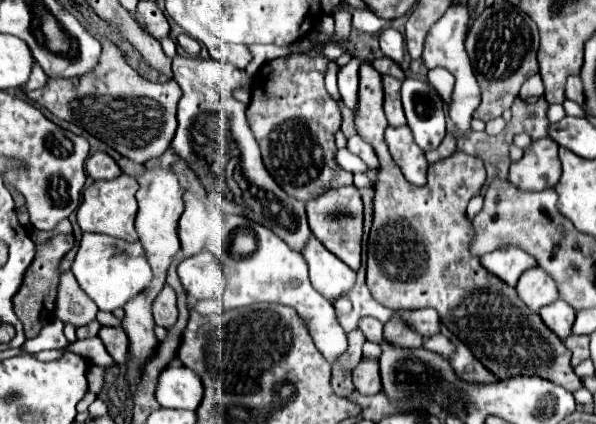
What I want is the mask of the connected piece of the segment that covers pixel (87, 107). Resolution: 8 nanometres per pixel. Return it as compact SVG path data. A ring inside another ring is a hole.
M100 33L92 35L102 45L96 69L76 79L48 79L48 83L40 87L40 91L26 91L26 97L46 107L52 115L76 123L134 163L158 159L170 147L170 141L174 139L178 127L176 103L182 97L178 83L152 83L142 79L126 63L124 53L110 39L102 37Z

